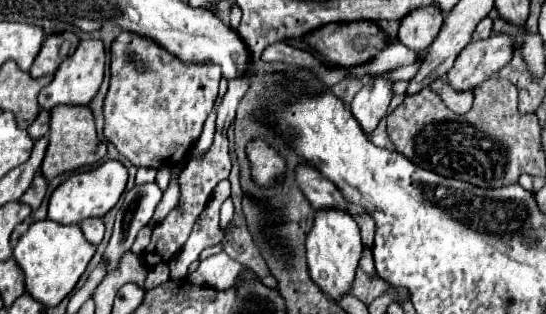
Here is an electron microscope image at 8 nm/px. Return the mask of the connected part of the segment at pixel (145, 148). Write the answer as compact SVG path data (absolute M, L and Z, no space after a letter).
M122 32L112 44L112 78L104 100L104 136L134 166L174 168L184 162L218 98L220 68L212 62L188 64L134 32Z

